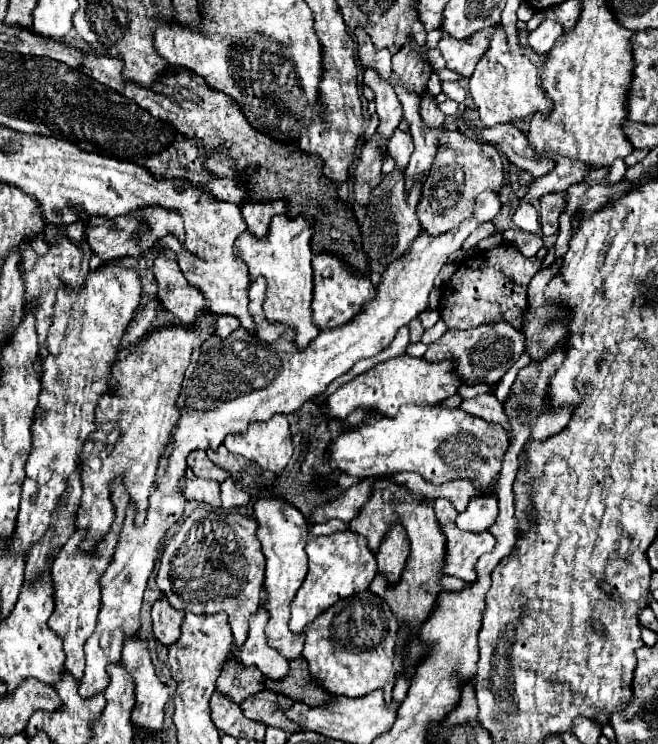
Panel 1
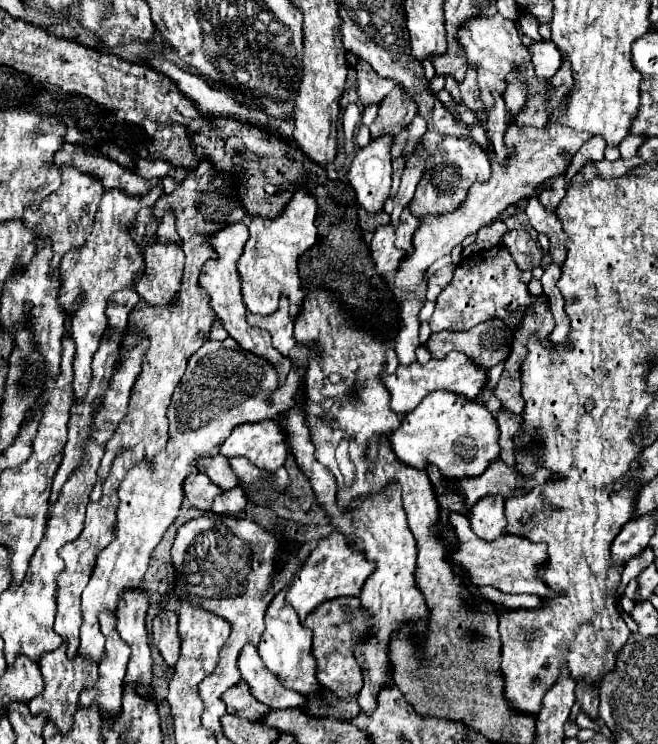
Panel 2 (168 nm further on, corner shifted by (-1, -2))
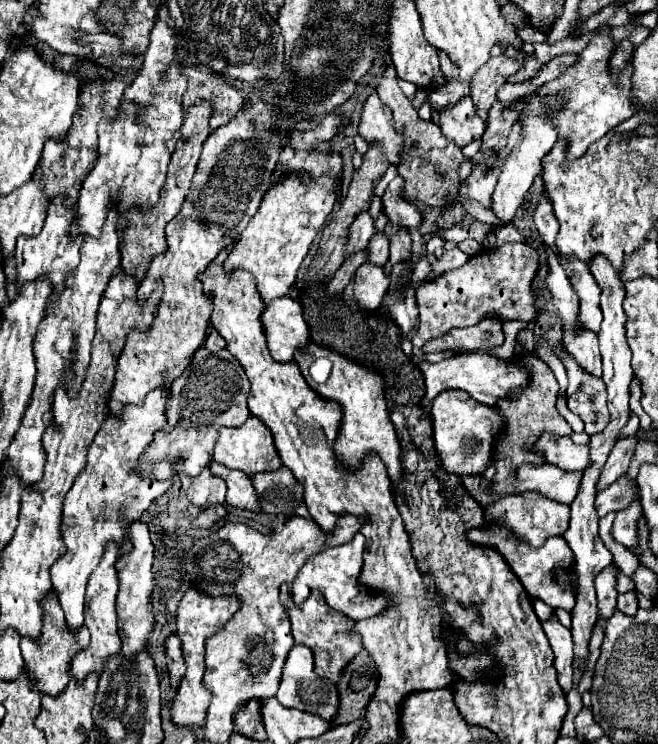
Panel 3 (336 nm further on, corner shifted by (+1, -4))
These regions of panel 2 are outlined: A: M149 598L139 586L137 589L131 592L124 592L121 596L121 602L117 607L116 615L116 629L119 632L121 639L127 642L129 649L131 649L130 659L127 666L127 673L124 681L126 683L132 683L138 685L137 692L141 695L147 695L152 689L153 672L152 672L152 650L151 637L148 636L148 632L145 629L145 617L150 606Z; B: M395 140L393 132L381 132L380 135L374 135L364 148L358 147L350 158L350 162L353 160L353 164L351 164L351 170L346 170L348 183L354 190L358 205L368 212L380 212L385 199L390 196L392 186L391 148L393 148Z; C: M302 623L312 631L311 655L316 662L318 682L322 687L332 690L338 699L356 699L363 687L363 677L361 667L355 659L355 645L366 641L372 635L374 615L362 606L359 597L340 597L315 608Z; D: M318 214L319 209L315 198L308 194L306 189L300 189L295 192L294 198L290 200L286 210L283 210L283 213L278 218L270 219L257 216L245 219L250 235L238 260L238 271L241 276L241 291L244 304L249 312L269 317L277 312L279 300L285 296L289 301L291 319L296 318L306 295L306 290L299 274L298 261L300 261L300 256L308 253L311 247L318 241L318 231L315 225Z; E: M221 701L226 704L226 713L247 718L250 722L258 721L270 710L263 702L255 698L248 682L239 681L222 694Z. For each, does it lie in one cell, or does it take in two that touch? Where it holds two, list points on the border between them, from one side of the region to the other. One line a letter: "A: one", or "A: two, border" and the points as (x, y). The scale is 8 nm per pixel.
A: one
B: one
C: one
D: one
E: one

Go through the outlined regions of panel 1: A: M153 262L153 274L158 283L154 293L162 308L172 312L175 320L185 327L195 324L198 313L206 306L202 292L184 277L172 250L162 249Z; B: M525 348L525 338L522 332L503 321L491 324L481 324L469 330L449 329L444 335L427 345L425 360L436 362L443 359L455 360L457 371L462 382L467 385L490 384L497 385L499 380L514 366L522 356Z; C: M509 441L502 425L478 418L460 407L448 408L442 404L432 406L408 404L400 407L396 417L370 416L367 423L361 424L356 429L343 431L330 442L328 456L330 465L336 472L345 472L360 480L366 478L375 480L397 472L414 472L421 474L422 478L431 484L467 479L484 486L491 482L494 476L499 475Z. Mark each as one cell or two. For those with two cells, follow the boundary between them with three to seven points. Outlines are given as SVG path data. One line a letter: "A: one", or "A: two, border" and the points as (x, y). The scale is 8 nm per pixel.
A: one
B: one
C: one

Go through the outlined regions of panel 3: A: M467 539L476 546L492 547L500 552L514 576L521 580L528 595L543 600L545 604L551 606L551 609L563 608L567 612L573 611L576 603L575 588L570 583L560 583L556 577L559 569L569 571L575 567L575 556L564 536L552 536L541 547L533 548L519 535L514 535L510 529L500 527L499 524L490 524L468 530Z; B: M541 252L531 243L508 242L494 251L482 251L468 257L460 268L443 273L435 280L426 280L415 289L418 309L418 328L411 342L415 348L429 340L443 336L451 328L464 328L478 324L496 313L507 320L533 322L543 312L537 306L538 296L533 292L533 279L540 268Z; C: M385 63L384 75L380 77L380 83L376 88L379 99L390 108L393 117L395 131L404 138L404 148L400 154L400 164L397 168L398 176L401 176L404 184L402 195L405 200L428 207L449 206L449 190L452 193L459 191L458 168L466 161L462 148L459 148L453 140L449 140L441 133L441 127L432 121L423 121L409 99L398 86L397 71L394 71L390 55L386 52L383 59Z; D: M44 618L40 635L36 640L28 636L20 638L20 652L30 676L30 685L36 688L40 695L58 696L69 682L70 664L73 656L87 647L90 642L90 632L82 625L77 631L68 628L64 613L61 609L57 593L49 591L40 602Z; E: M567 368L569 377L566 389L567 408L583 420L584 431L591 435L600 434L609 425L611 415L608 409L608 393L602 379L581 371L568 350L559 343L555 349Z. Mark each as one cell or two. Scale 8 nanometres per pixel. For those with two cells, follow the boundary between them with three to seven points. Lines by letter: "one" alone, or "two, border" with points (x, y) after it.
A: one
B: one
C: one
D: one
E: one

